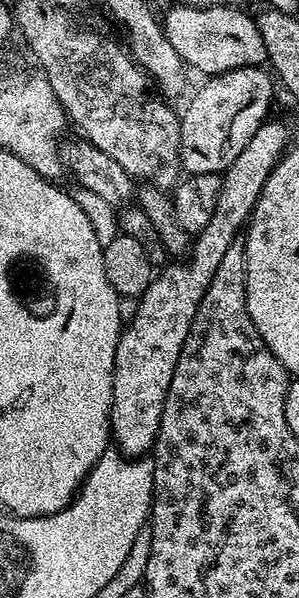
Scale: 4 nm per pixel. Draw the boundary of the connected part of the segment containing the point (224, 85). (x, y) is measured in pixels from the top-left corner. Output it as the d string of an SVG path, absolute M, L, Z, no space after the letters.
M264 66L231 69L204 82L179 115L181 166L190 176L224 173L243 153L243 145L255 137L255 129L270 118L269 106L273 103L275 79Z

